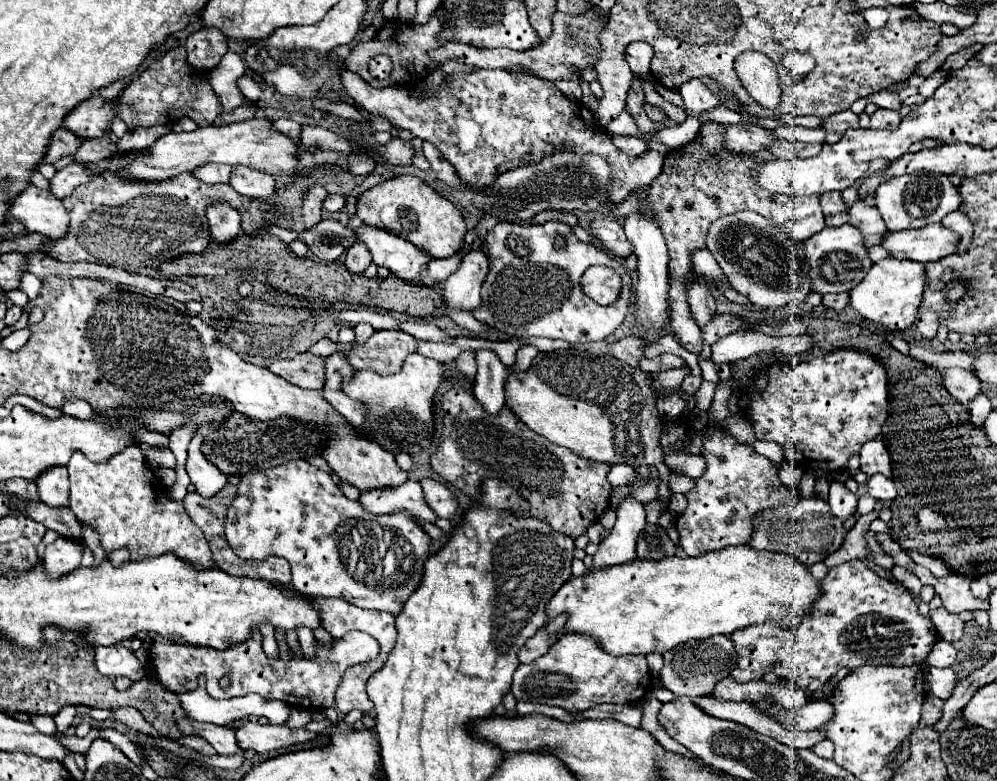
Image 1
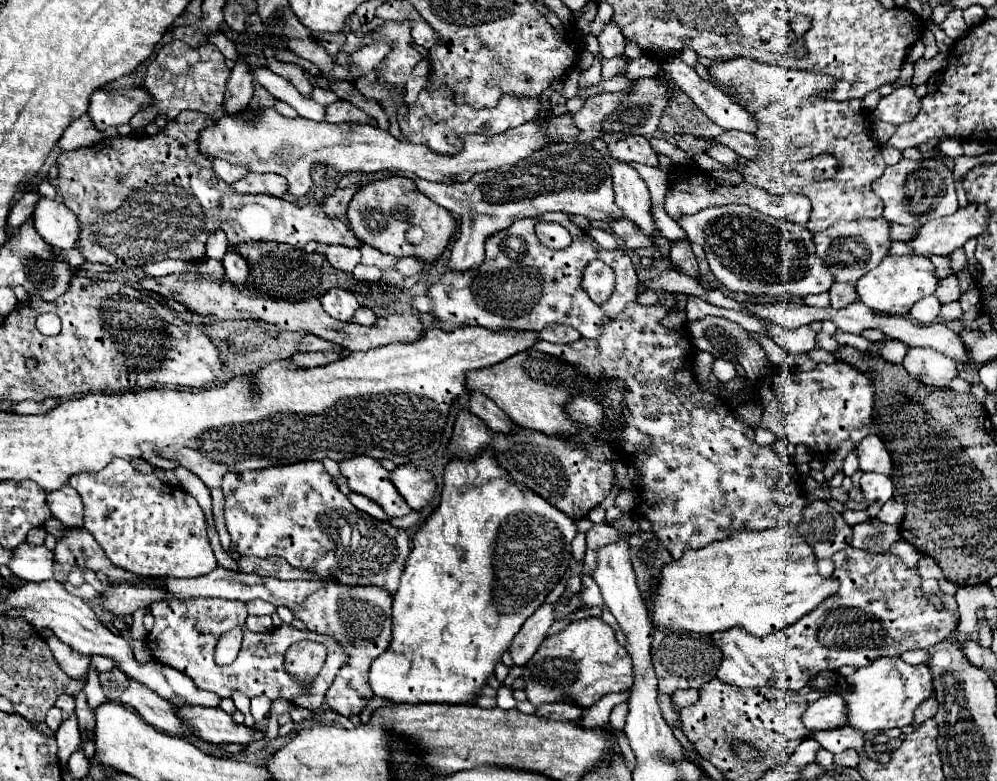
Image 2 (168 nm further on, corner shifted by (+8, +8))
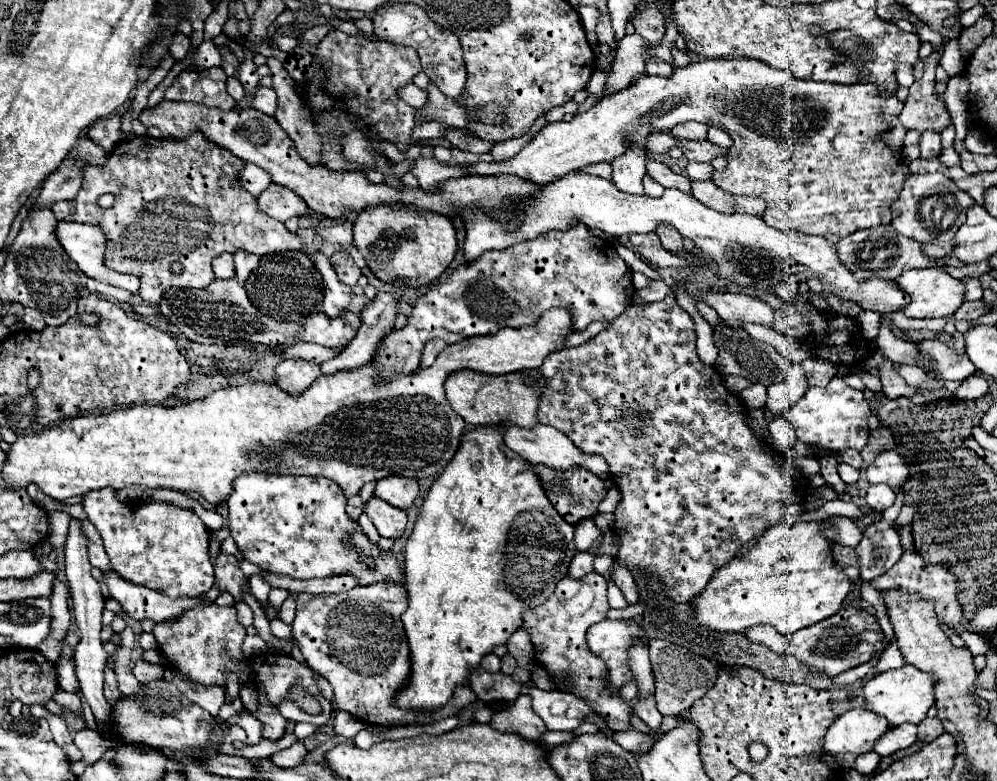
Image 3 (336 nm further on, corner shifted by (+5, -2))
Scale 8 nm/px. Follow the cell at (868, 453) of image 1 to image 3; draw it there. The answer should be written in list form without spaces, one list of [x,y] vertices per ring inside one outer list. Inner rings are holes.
[[[895,450],[881,452],[875,462],[867,468],[867,480],[871,484],[887,484],[891,488],[899,488],[907,482],[909,478],[909,468],[903,456],[899,456]]]

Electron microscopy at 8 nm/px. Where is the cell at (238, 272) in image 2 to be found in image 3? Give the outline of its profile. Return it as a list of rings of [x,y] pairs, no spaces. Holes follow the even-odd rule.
[[[237,250],[237,252],[233,254],[233,258],[235,258],[237,280],[243,284],[243,282],[249,278],[249,274],[257,268],[257,264],[259,264],[259,256],[249,254],[249,252],[245,252],[245,250]]]

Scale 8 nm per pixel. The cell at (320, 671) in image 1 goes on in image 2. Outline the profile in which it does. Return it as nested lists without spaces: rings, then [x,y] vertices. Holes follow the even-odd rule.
[[[172,598],[168,602],[156,602],[156,606],[152,606],[150,614],[156,620],[154,628],[146,636],[152,656],[158,662],[190,676],[198,688],[220,694],[222,698],[228,698],[234,692],[242,692],[248,698],[264,694],[270,700],[282,698],[296,706],[302,706],[308,710],[318,710],[324,702],[324,694],[326,694],[328,686],[332,684],[336,672],[348,662],[348,654],[344,652],[344,646],[338,640],[334,640],[332,636],[324,636],[324,634],[310,632],[310,630],[296,630],[294,626],[282,624],[280,628],[272,628],[262,634],[246,630],[244,638],[242,638],[242,648],[240,648],[234,664],[218,666],[214,662],[214,650],[216,650],[218,638],[224,632],[228,632],[230,628],[244,626],[244,622],[246,622],[246,616],[248,616],[246,604],[240,600],[224,600],[224,598],[174,600]],[[296,640],[316,640],[316,642],[322,642],[328,650],[326,664],[322,666],[320,674],[314,678],[314,682],[310,686],[296,682],[286,670],[286,662],[284,662],[286,650]]]

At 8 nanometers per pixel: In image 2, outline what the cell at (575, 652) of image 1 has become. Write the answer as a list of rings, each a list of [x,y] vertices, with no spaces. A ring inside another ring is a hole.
[[[586,618],[548,636],[538,652],[522,666],[520,680],[524,680],[524,692],[534,706],[572,700],[588,708],[610,692],[628,690],[634,684],[634,670],[632,658],[626,648],[616,642],[614,630],[600,618]]]

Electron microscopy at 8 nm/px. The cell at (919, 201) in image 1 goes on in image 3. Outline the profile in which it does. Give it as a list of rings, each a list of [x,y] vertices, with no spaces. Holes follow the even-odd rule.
[[[911,174],[907,176],[907,184],[895,204],[891,206],[893,222],[891,226],[921,244],[937,244],[937,242],[949,242],[959,226],[965,220],[965,212],[975,204],[975,200],[959,190],[953,180],[949,180],[945,174]]]

